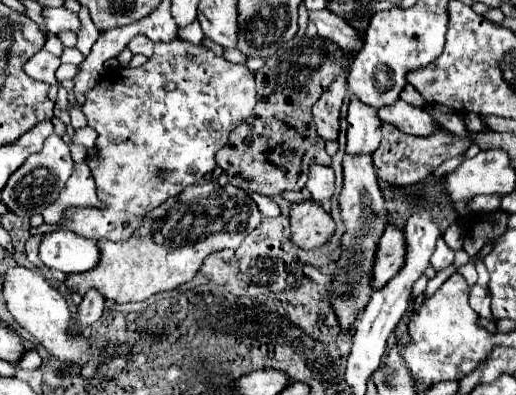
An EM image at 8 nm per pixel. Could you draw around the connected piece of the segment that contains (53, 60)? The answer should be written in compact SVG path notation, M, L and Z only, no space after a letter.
M45 48L39 50L25 66L27 74L35 80L43 80L43 82L49 82L49 84L55 84L55 70L59 68L59 56L47 52Z

